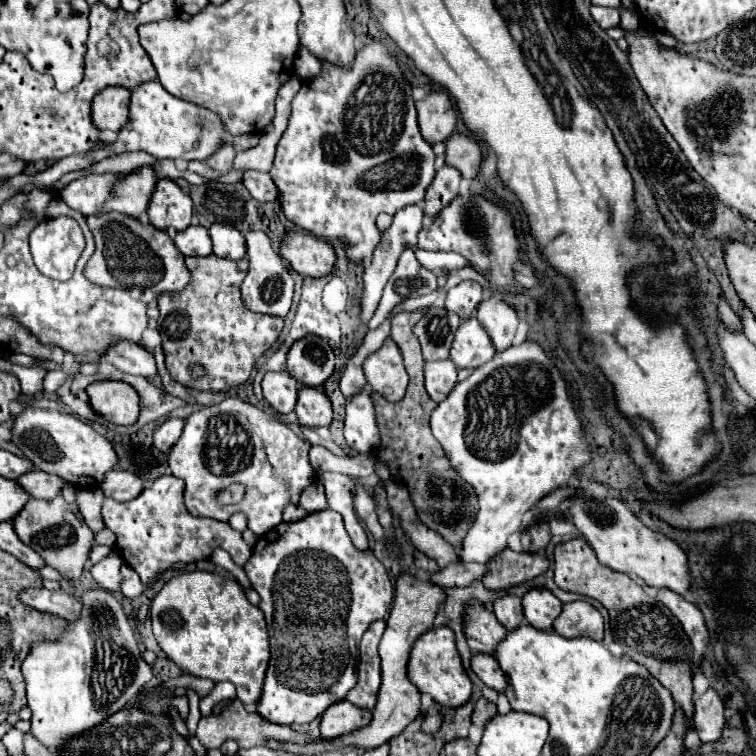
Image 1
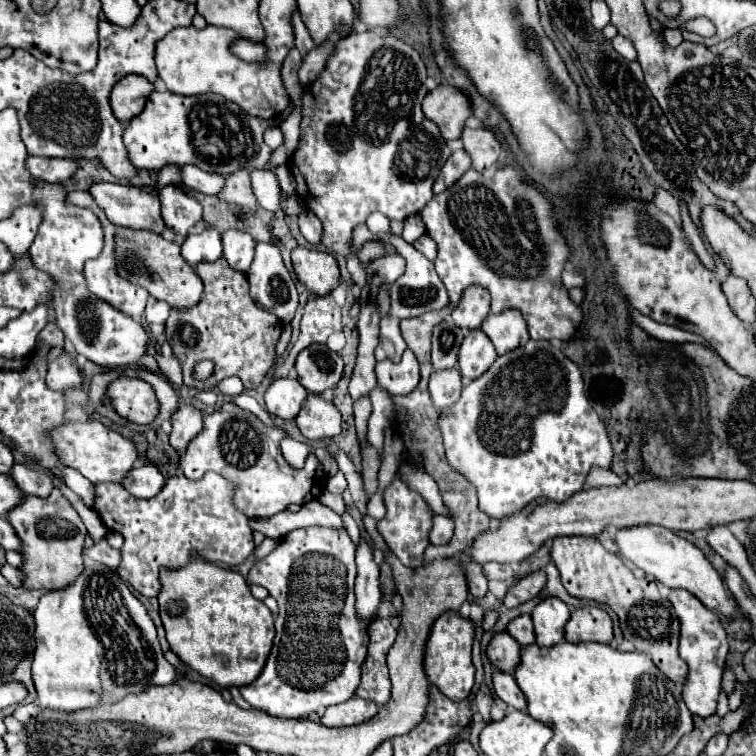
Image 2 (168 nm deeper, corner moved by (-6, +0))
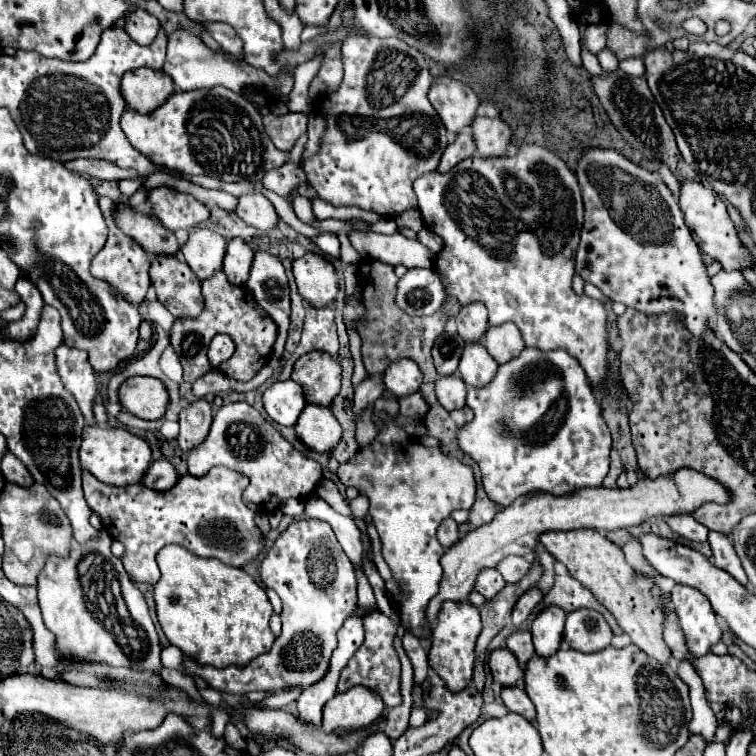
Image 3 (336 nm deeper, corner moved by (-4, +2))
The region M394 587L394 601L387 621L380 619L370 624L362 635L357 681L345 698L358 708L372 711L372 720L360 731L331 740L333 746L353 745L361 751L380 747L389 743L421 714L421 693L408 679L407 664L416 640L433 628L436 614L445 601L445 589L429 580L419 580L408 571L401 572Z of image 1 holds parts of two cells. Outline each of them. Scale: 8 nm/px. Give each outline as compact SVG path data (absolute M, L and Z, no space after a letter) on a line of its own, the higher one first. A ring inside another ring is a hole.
M408 571L401 572L394 587L394 601L379 645L382 685L376 707L372 711L372 720L360 731L331 740L333 746L353 745L361 751L380 747L381 744L389 743L393 736L400 734L421 714L421 693L408 679L407 664L416 640L433 628L436 614L445 601L445 589L429 580L419 580Z
M380 619L370 624L359 644L360 659L357 665L357 681L346 695L346 700L358 708L373 711L382 685L379 645L387 621Z

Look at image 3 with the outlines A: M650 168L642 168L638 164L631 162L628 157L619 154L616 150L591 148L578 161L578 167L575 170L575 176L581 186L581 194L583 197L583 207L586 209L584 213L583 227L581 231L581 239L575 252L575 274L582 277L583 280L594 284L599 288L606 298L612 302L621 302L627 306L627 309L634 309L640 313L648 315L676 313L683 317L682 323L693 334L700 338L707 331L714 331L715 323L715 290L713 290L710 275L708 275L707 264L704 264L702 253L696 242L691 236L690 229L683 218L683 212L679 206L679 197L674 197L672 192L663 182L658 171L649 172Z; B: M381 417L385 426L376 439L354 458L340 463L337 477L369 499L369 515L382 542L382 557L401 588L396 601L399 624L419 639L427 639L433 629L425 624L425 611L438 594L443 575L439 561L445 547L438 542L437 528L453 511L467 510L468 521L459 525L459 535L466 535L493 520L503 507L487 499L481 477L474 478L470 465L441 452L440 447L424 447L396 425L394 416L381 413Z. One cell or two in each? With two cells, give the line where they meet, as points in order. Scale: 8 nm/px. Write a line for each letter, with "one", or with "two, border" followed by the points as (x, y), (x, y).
A: one
B: two, border (475, 478), (476, 491), (473, 504), (469, 510)

